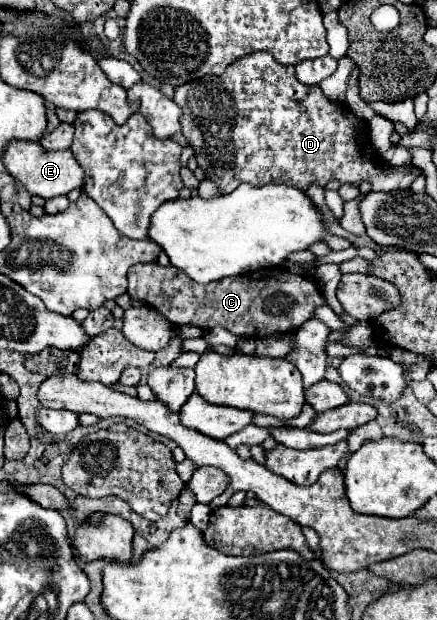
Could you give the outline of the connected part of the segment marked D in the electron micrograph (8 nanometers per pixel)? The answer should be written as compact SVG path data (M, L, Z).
M252 53L234 61L220 77L206 75L176 87L174 101L182 109L182 133L194 149L198 167L206 173L206 179L214 181L222 189L222 193L232 193L240 183L250 183L256 187L284 183L306 193L312 183L326 187L332 179L352 185L370 181L374 191L392 191L408 189L416 175L420 175L418 171L406 173L404 167L398 167L388 175L382 173L380 159L366 155L360 143L360 137L368 137L364 131L366 123L342 103L332 103L326 99L318 85L300 83L294 77L294 67L280 65L270 53Z

